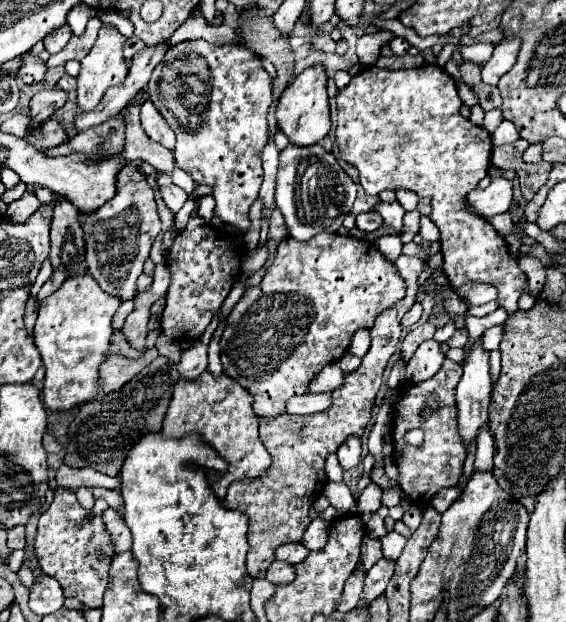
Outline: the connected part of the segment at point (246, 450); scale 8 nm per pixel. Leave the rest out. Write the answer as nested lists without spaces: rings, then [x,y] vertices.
[[[204,370],[196,380],[180,378],[174,386],[172,400],[164,418],[162,434],[164,436],[184,436],[186,432],[200,430],[208,444],[220,452],[220,456],[228,462],[228,470],[224,476],[208,474],[214,494],[224,500],[228,486],[240,478],[256,478],[270,466],[270,454],[258,438],[258,416],[252,410],[252,394],[242,388],[234,378],[228,378],[224,372],[220,376],[212,376]]]

